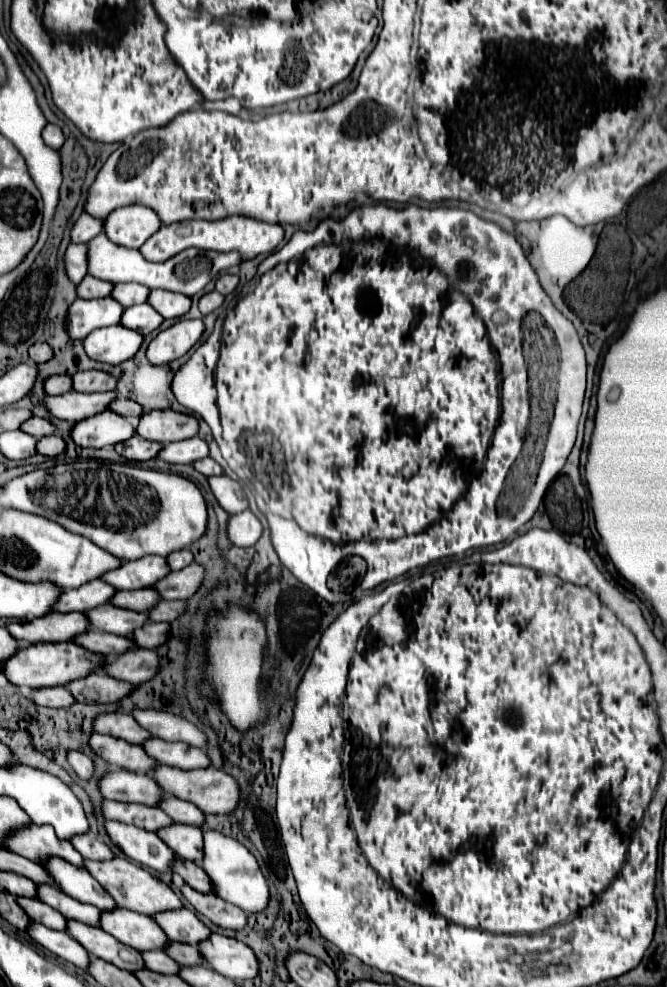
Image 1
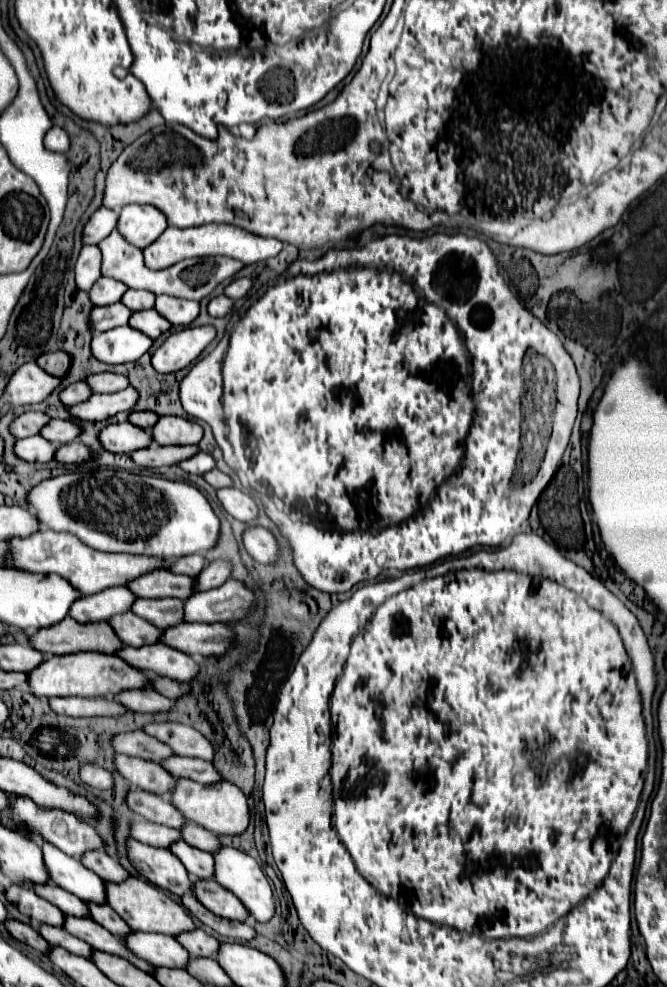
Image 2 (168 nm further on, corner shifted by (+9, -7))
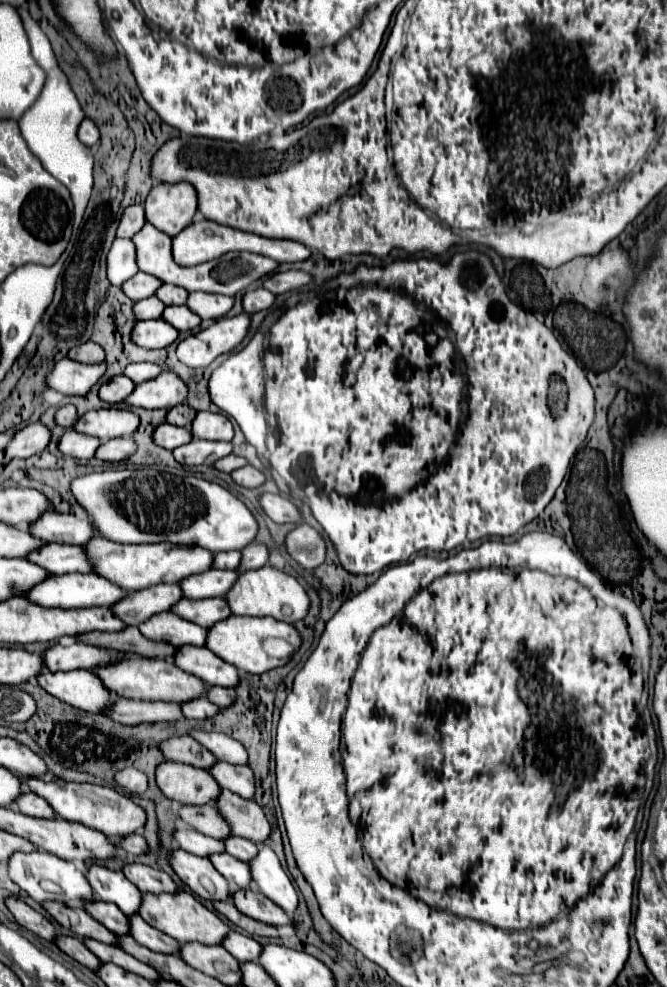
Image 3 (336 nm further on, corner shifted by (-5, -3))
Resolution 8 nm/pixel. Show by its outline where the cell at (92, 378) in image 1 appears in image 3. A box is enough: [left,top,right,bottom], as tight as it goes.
[124,363,162,383]

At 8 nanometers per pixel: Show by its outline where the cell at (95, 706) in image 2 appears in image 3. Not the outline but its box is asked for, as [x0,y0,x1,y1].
[108,697,184,725]

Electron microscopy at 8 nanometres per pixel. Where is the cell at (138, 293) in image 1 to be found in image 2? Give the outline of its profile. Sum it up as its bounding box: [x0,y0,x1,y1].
[120,289,156,311]

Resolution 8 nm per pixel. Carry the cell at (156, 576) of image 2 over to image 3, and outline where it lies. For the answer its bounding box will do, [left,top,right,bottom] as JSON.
[180,569,238,599]

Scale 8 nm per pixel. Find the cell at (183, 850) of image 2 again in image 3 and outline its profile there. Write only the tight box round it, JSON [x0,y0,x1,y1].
[210,853,252,889]

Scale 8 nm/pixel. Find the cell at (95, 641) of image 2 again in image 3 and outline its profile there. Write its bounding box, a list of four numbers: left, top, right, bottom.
[78,627,178,659]

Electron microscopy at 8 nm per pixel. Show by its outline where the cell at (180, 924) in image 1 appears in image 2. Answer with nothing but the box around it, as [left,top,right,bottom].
[176,929,218,957]

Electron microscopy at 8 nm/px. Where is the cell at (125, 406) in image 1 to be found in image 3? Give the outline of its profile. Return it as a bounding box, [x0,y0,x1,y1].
[168,405,196,427]

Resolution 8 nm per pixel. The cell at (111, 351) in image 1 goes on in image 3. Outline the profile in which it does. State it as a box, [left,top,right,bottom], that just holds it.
[132,319,178,349]

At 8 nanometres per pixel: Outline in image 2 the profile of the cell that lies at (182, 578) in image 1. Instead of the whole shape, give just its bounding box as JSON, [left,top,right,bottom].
[196,561,230,591]

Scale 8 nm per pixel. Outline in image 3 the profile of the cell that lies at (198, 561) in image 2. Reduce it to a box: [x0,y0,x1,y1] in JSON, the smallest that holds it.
[214,551,242,569]

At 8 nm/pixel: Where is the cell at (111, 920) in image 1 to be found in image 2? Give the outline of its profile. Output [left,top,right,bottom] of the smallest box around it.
[122,931,190,969]

